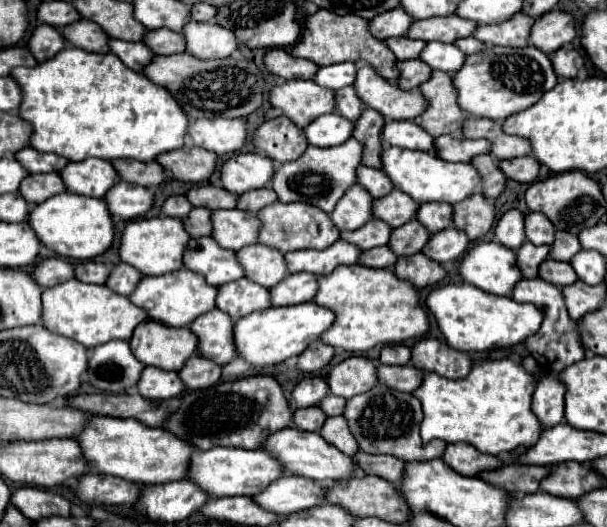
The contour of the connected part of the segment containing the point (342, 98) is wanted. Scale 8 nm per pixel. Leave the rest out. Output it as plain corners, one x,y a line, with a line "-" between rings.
351,85
335,91
335,113
353,121
361,115
361,111
363,111
363,103
359,101
359,97

